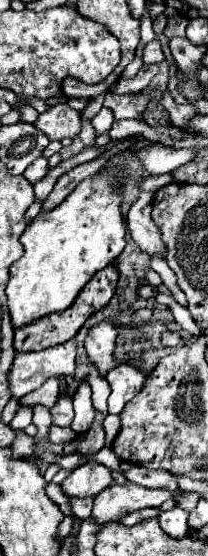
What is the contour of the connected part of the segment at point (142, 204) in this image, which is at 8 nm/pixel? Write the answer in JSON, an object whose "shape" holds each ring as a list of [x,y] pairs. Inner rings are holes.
{"shape":[[[140,192],[140,196],[136,198],[136,202],[130,206],[128,214],[126,214],[126,222],[128,222],[128,230],[134,238],[134,242],[152,254],[160,254],[164,256],[166,246],[160,238],[160,230],[156,228],[156,224],[150,218],[150,210],[152,210],[152,194],[150,192]]]}

